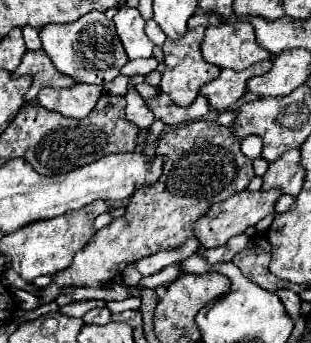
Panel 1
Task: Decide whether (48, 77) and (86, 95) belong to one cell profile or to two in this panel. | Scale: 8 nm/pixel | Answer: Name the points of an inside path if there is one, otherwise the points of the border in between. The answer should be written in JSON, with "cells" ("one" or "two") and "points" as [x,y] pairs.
{"cells":"two","points":[[35,100],[38,96],[38,93],[40,92],[40,89],[70,88],[71,86],[74,86],[78,83]]}

